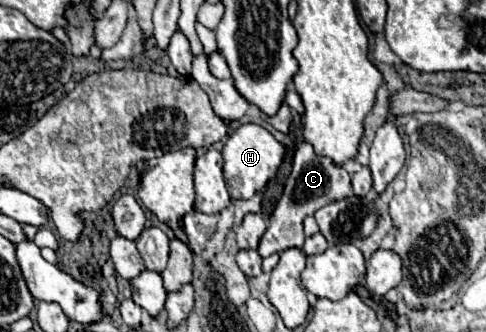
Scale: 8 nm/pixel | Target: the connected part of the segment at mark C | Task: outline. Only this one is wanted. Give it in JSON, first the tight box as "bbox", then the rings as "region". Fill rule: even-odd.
{"bbox":[259,141,351,257],"region":[[[301,141],[295,151],[293,171],[285,183],[283,195],[281,195],[275,211],[271,213],[267,231],[263,233],[263,237],[259,241],[259,255],[269,257],[269,255],[281,253],[289,247],[303,247],[303,239],[305,239],[303,219],[307,217],[307,213],[315,213],[323,205],[345,199],[349,195],[349,183],[351,183],[349,175],[343,167],[335,165],[327,157],[317,157],[313,147],[307,141]]]}

